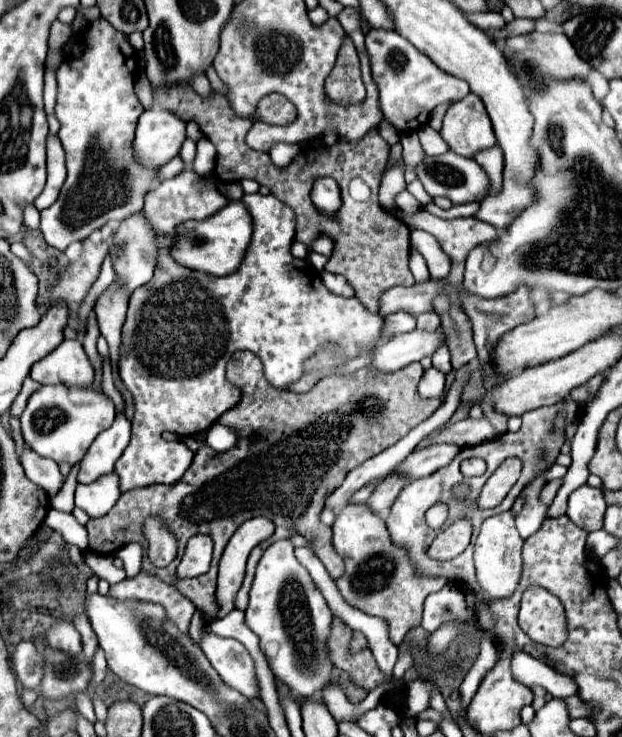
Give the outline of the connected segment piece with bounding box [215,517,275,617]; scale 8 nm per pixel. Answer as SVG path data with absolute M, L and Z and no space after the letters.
M253 517L245 521L229 539L219 561L219 581L215 591L222 617L235 608L234 599L243 583L249 551L267 537L271 537L273 529L275 525L267 517Z

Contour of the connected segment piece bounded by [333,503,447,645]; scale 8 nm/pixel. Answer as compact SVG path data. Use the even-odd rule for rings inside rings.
M349 503L337 513L333 523L333 545L345 561L345 575L337 581L341 595L363 613L387 619L389 635L395 645L403 641L409 629L419 625L425 597L441 591L447 583L445 577L419 573L409 551L391 541L385 521L365 503Z

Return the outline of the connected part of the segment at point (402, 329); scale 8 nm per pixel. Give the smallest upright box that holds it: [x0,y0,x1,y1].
[383,311,415,335]

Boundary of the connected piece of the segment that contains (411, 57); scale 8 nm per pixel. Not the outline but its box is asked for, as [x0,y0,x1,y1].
[365,29,469,131]

